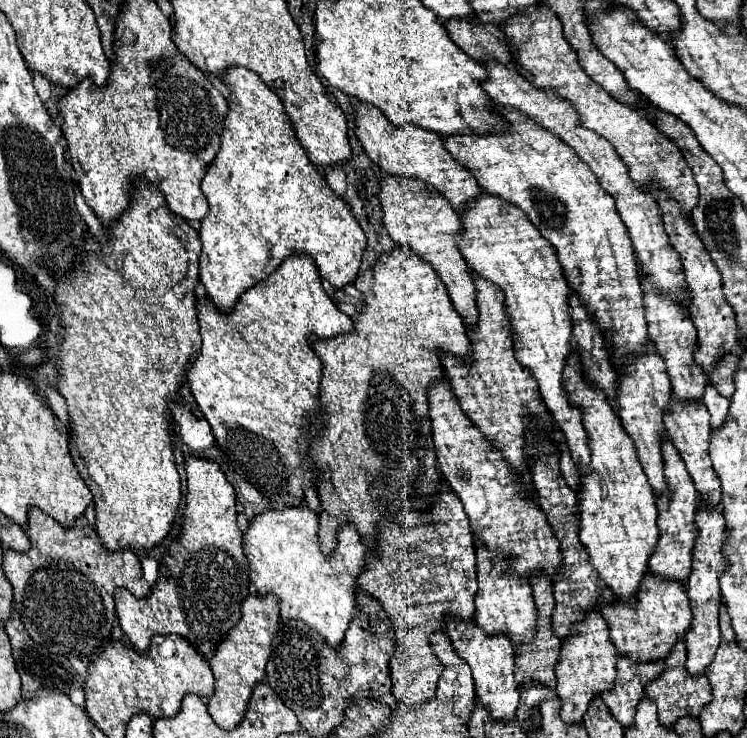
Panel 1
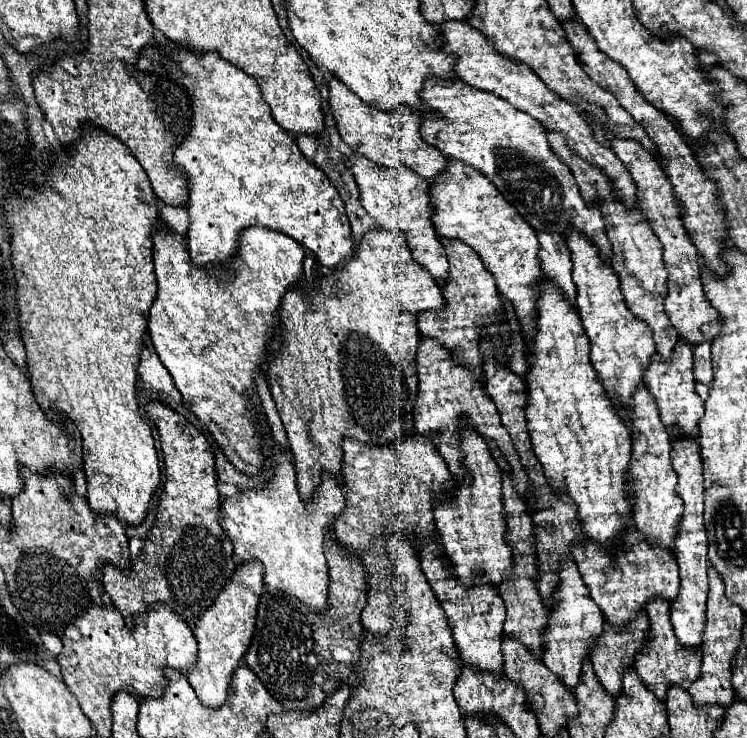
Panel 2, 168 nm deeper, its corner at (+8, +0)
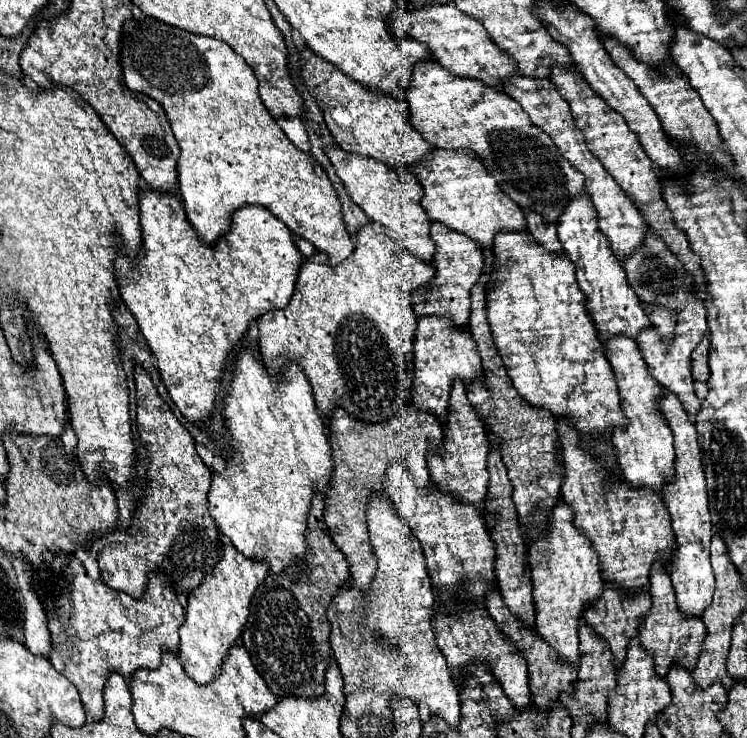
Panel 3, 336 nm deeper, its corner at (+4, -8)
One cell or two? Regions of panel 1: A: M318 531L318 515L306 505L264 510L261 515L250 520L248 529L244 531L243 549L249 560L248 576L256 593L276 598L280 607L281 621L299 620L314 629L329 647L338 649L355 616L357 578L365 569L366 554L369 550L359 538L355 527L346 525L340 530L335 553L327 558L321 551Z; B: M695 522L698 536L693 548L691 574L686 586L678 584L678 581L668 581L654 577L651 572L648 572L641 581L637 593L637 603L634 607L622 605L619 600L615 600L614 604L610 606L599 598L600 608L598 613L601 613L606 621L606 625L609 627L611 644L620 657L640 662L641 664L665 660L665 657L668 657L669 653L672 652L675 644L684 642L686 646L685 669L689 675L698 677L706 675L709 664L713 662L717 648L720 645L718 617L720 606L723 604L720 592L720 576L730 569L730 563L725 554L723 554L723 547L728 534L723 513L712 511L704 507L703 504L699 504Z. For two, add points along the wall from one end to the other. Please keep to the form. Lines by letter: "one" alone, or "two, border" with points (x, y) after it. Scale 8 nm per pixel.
A: one
B: two, border (686, 586), (685, 592), (692, 620), (684, 636), (684, 641)

